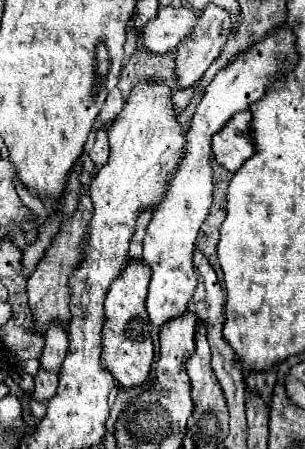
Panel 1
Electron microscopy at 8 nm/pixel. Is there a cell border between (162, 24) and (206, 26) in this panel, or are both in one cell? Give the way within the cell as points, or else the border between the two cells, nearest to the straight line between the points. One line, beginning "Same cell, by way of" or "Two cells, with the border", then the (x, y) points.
Two cells, with the border (177, 50), (180, 48), (180, 44), (189, 40), (189, 37), (192, 37), (193, 29), (196, 28), (197, 21), (199, 20), (199, 13)

